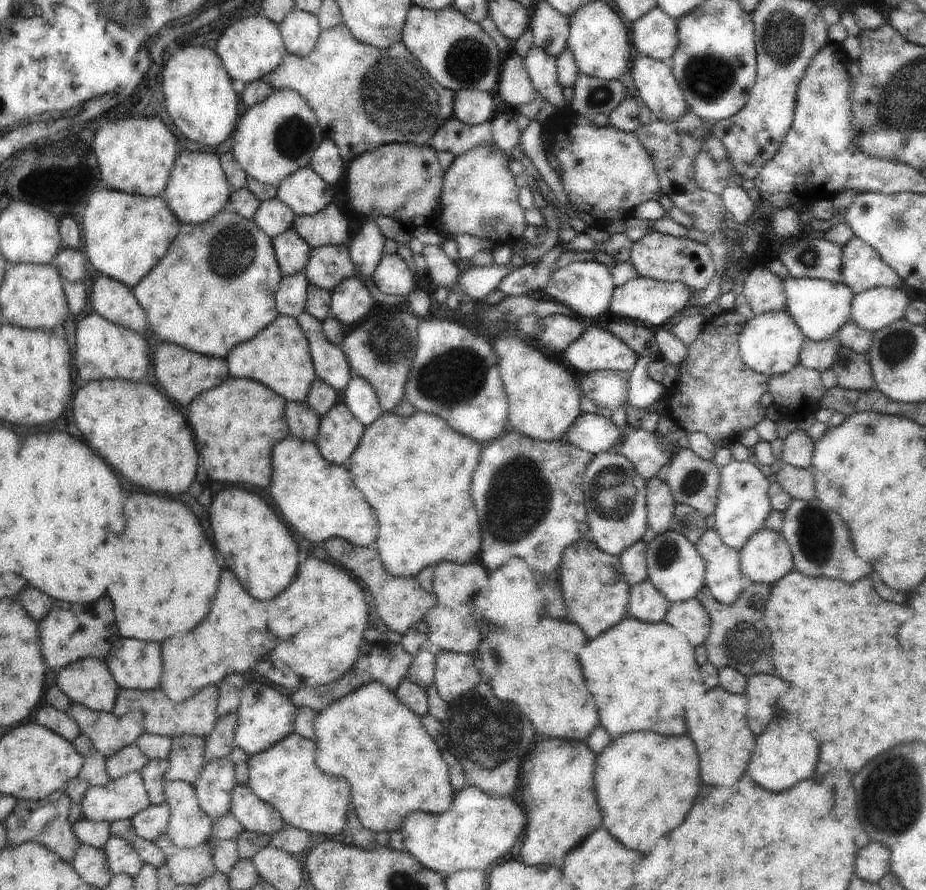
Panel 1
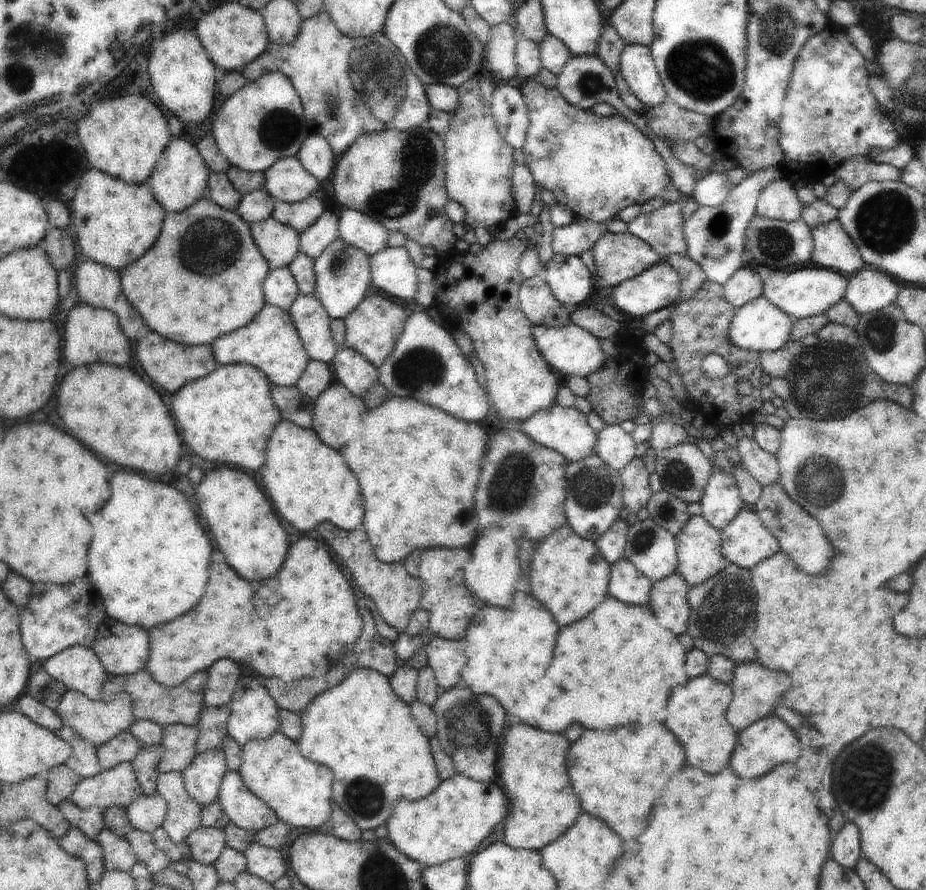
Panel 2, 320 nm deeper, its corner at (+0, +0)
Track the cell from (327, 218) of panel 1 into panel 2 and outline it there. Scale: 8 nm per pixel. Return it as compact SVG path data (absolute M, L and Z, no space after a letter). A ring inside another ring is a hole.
M312 194L308 198L295 203L276 201L272 217L281 221L282 224L290 225L301 233L316 223L322 214L324 214L324 206Z

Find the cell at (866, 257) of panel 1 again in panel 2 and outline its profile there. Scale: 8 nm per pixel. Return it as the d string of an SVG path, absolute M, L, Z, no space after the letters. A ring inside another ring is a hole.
M836 219L812 227L811 233L812 265L832 269L846 276L864 268L865 262L858 247Z

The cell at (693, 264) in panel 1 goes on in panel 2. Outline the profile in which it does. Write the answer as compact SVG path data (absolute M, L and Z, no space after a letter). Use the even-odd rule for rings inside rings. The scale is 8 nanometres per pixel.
M606 231L594 243L591 249L593 250L593 257L596 263L594 282L599 286L599 290L602 288L613 289L617 284L633 276L640 275L648 267L653 267L656 263L667 261L666 257L660 256L660 254L641 238L628 232L616 234Z

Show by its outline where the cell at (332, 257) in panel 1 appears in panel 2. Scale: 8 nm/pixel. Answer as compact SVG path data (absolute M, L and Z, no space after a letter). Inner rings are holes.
M328 211L317 222L300 233L300 252L309 257L319 257L322 251L339 235L339 218Z

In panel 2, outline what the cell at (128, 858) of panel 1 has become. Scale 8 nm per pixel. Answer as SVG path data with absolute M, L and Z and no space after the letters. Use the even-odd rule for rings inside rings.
M104 828L93 839L104 850L104 868L128 872L138 863L133 845L125 837L114 834L112 830Z

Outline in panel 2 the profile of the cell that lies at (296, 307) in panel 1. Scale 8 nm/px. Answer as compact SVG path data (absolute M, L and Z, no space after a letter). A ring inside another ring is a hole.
M288 267L272 269L264 282L265 302L283 309L292 306L300 294L297 281Z

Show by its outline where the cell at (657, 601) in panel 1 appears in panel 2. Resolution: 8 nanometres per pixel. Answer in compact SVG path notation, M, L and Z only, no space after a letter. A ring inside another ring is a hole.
M626 558L610 566L609 596L626 604L649 605L653 580Z

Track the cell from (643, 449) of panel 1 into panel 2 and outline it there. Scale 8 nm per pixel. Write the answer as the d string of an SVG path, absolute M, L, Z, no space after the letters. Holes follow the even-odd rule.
M606 425L599 434L594 455L598 455L610 468L621 471L634 457L636 457L636 443L630 433L626 433L620 425Z

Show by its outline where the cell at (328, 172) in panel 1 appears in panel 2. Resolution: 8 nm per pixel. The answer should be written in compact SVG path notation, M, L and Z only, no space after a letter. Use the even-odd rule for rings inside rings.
M316 133L310 135L296 156L318 180L326 180L332 174L336 156L323 136Z

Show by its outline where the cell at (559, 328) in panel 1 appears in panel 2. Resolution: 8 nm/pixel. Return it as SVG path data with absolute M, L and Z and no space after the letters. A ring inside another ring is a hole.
M543 275L524 280L519 300L522 312L532 325L565 327L571 324L570 308L562 306Z

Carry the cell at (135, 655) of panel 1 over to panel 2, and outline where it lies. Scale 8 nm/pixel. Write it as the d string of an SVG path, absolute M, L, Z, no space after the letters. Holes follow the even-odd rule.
M107 619L91 646L110 675L133 675L146 669L151 655L148 630Z

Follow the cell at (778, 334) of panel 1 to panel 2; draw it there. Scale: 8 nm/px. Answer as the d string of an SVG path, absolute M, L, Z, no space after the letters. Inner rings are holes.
M764 295L751 300L749 303L737 307L730 323L729 337L731 343L741 349L748 349L760 354L782 348L791 340L793 316L775 307Z

